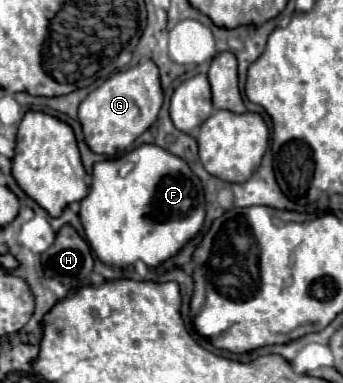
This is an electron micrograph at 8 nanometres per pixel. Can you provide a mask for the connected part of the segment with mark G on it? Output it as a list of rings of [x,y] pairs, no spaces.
[[[143,61],[131,69],[111,75],[101,87],[91,91],[79,105],[79,123],[83,125],[83,137],[93,153],[115,157],[131,147],[131,143],[149,129],[163,105],[163,91],[159,83],[159,71],[153,61]]]

